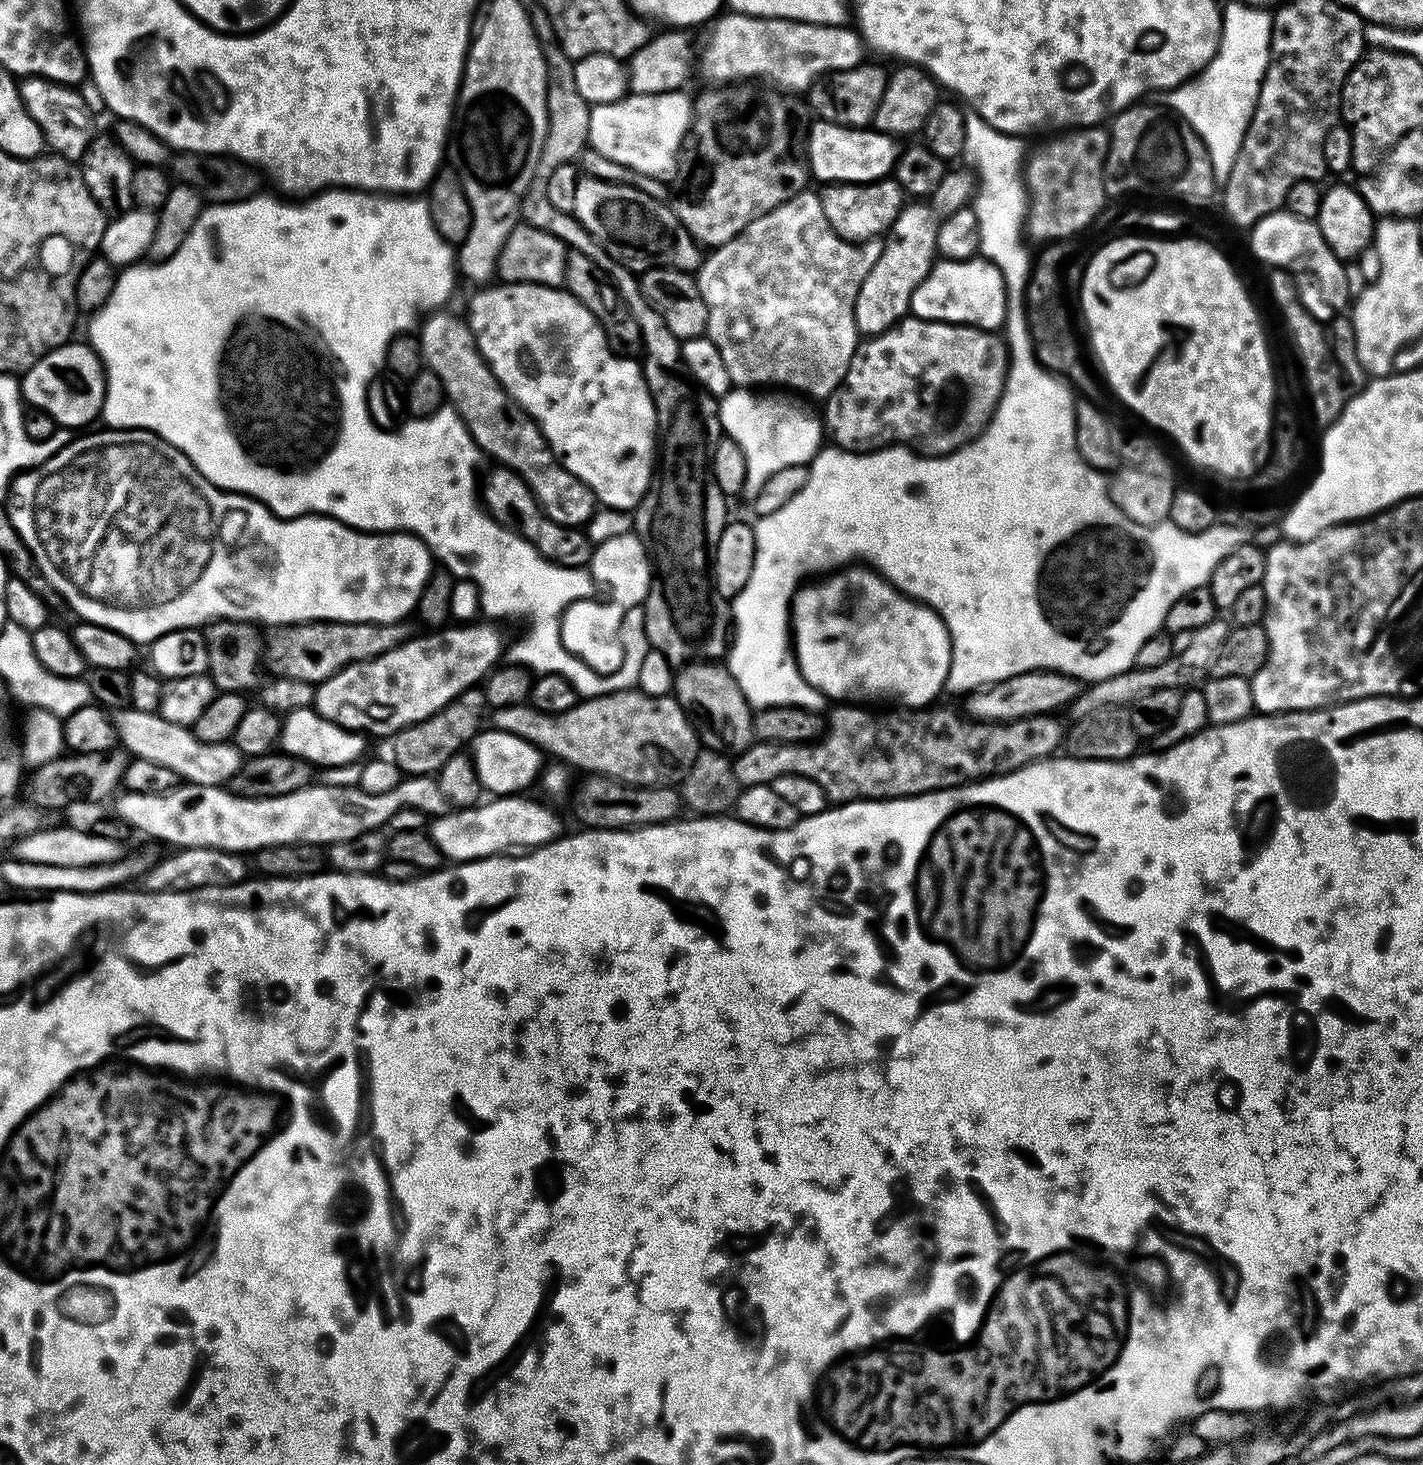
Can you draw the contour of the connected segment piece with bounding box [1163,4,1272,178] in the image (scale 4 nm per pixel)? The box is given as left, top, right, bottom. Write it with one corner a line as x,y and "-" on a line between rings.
1232,4
1222,12
1220,46
1216,57
1203,72
1163,93
1163,103
1202,138
1212,160
1213,175
1218,178
1226,178
1238,158
1238,150
1244,141
1252,112
1256,109
1256,99
1268,69
1271,50
1271,15
1248,4

